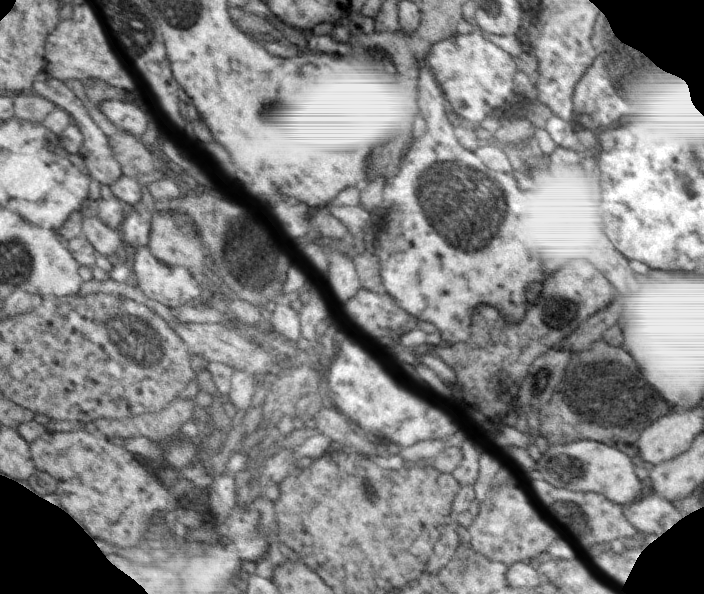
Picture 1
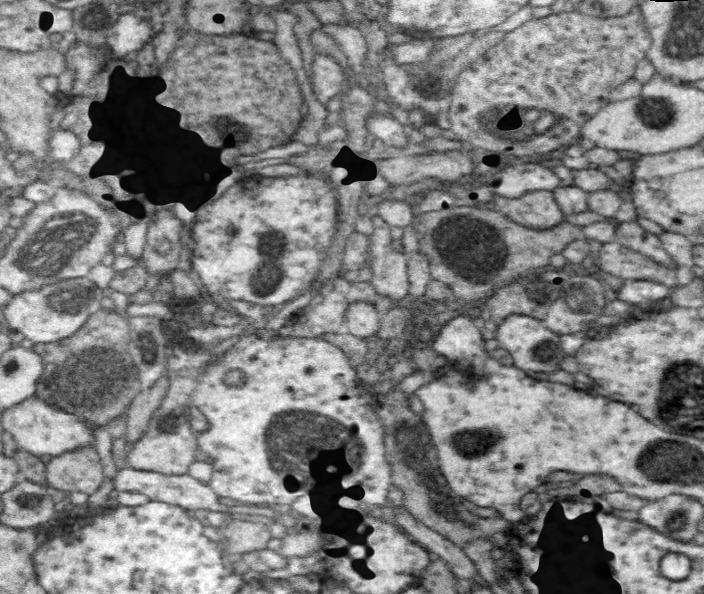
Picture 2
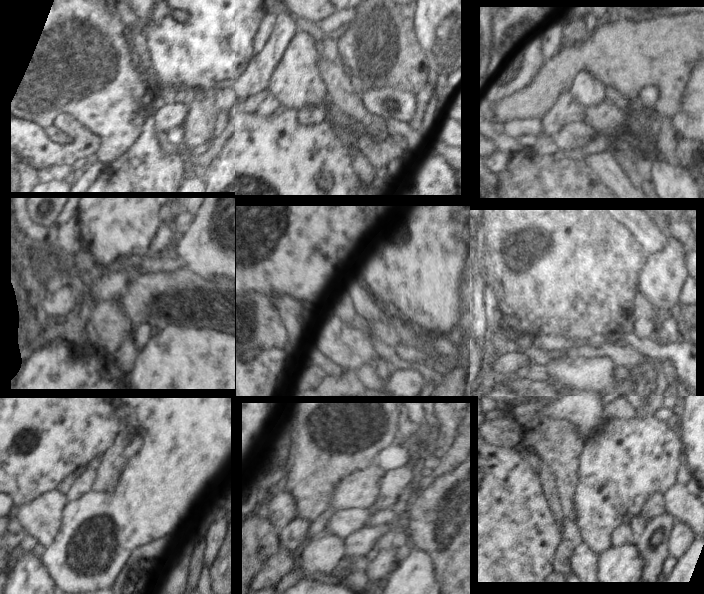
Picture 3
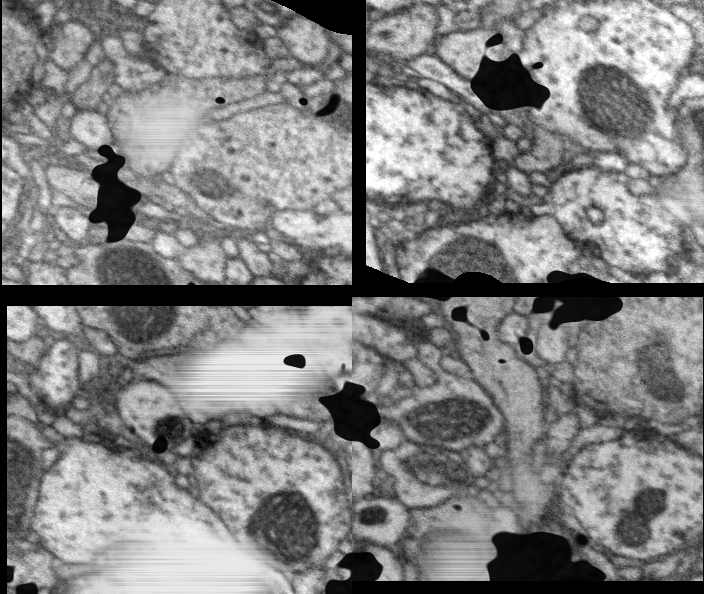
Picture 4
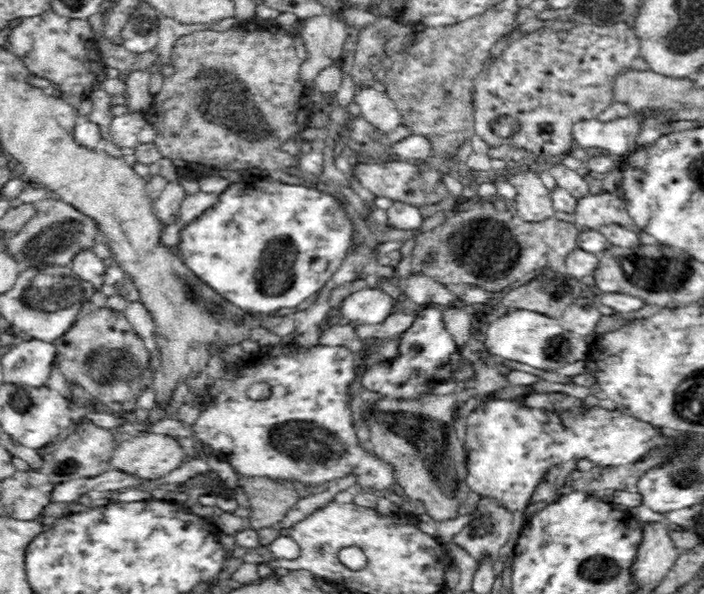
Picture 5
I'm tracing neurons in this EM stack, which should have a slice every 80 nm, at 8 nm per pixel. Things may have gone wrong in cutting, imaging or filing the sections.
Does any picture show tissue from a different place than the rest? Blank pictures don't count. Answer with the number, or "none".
none

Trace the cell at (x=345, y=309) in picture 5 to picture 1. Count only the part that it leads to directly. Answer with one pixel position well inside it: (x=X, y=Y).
(x=343, y=281)

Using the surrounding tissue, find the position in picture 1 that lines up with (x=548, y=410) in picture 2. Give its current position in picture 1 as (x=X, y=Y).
(x=235, y=111)

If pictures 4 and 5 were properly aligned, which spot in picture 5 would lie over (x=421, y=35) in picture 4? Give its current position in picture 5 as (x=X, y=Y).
(x=97, y=455)

